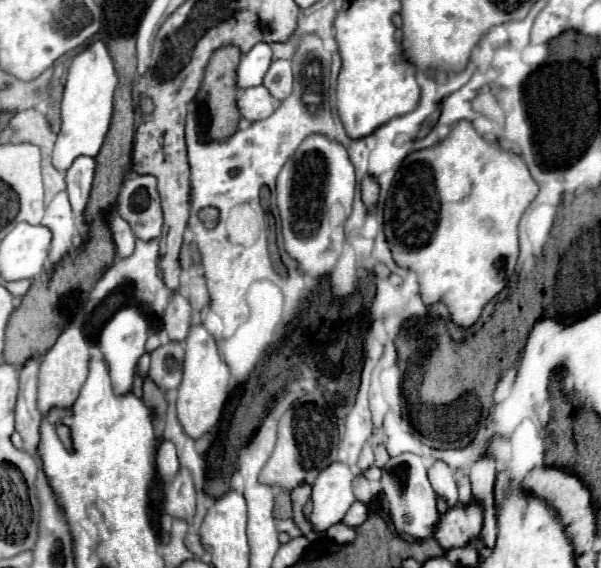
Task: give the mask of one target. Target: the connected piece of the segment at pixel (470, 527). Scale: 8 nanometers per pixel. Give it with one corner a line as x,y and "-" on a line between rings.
471,499
469,503
457,503
441,515
439,525
433,533
433,539
441,545
443,551
453,547
479,545
483,529
483,505

